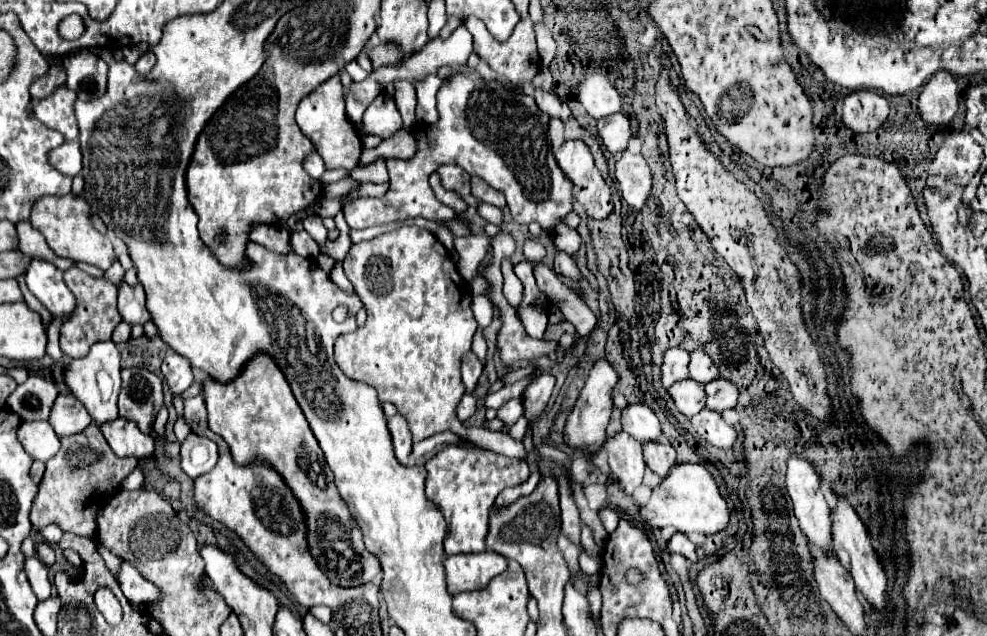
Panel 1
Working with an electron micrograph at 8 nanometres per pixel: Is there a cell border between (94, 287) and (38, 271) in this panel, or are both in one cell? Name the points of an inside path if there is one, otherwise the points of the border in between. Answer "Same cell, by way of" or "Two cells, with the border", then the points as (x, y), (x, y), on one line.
Two cells, with the border (62, 321), (68, 320), (77, 309), (77, 301), (75, 295), (71, 292), (71, 290), (69, 290), (67, 284), (65, 284), (63, 271)

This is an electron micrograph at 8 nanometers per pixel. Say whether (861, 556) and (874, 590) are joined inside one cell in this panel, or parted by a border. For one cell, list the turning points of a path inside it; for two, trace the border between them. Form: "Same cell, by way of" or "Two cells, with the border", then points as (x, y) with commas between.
Same cell, by way of (874, 585)

